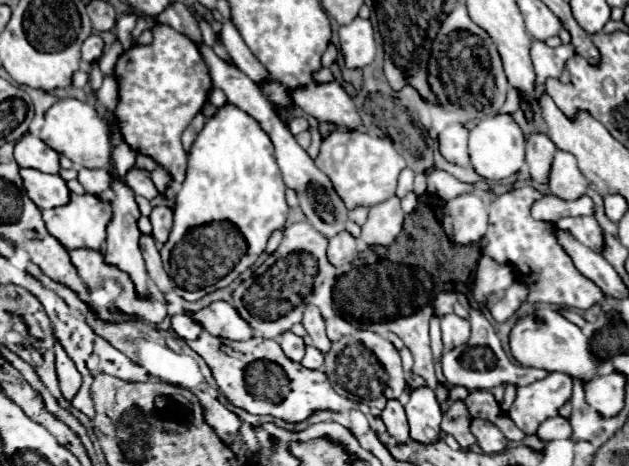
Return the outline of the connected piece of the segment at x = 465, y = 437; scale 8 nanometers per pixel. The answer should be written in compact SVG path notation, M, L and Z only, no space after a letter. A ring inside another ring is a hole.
M455 400L449 410L443 412L441 430L445 434L451 434L461 444L461 448L471 448L477 442L471 434L471 414L463 400Z

